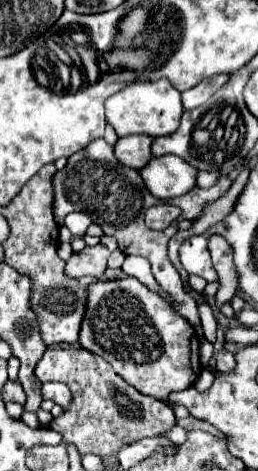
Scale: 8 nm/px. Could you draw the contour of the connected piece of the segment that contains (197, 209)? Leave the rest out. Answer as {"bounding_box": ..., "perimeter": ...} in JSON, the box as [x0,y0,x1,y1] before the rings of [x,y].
{"bounding_box":[167,177,231,219],"perimeter":[[[221,177],[217,181],[217,185],[213,185],[211,189],[199,189],[195,187],[193,191],[189,191],[189,195],[181,195],[177,199],[171,199],[167,203],[177,205],[183,209],[181,219],[199,219],[203,215],[203,209],[207,203],[213,203],[215,199],[219,199],[229,187],[231,187],[231,179],[229,177]]]}

